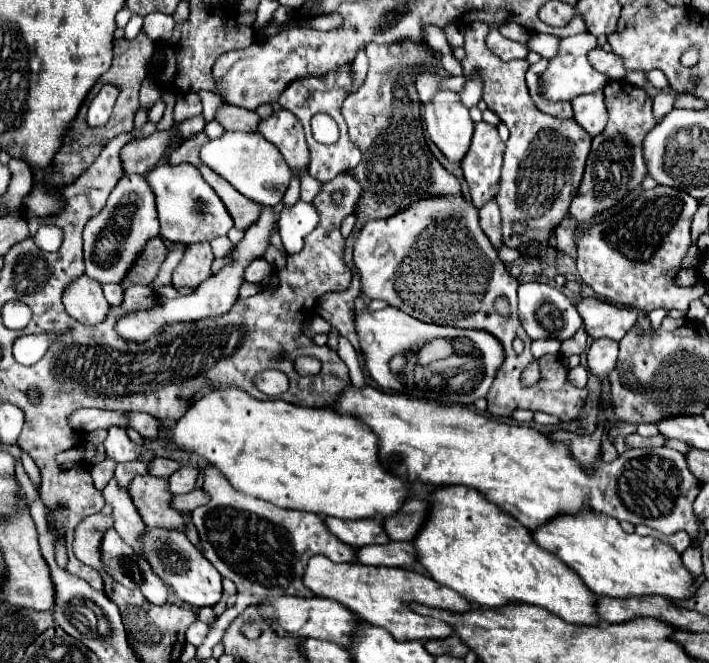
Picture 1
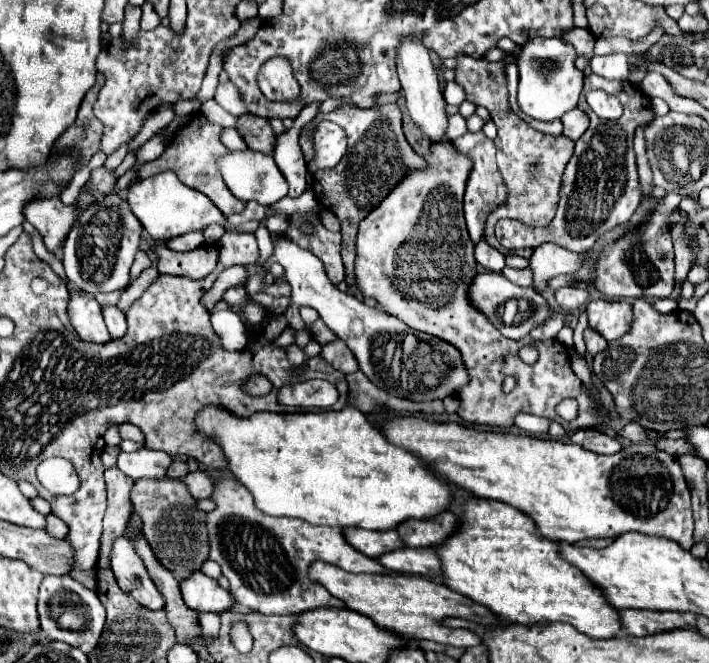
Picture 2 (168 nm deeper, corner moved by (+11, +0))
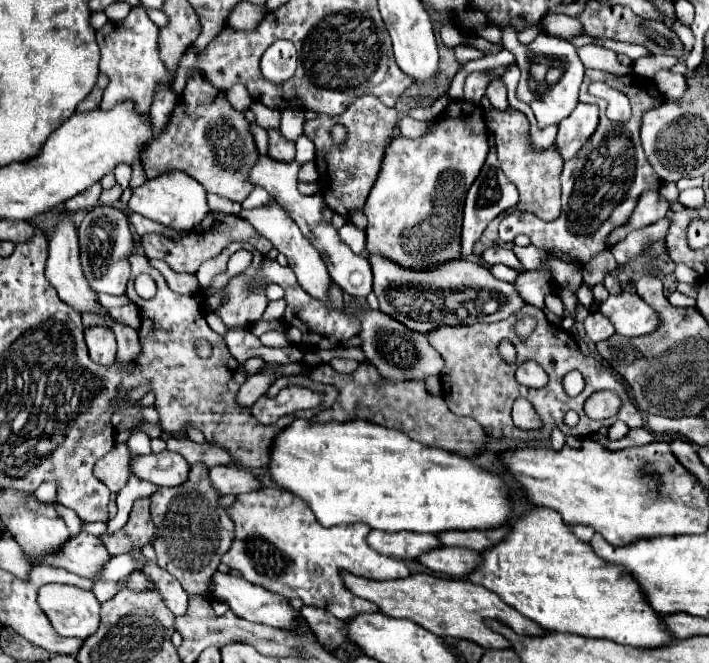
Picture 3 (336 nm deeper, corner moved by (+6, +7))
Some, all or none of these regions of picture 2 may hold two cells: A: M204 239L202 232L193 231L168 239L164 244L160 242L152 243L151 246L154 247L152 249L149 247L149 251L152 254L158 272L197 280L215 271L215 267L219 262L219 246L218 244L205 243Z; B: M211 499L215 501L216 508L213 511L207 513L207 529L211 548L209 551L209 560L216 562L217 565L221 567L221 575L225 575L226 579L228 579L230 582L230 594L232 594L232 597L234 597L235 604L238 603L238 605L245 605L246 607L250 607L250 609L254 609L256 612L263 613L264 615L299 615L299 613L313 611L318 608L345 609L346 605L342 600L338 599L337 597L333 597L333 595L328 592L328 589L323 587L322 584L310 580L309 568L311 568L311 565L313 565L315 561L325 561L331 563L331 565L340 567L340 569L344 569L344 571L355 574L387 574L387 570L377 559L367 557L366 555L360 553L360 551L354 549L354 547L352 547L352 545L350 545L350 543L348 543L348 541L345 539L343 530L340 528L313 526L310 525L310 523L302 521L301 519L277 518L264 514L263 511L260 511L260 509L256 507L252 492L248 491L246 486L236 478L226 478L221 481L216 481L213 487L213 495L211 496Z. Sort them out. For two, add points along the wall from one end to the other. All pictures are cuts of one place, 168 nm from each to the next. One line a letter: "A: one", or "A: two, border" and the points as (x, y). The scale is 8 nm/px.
A: two, border (205, 243), (187, 251), (173, 250), (166, 244), (162, 244)
B: one

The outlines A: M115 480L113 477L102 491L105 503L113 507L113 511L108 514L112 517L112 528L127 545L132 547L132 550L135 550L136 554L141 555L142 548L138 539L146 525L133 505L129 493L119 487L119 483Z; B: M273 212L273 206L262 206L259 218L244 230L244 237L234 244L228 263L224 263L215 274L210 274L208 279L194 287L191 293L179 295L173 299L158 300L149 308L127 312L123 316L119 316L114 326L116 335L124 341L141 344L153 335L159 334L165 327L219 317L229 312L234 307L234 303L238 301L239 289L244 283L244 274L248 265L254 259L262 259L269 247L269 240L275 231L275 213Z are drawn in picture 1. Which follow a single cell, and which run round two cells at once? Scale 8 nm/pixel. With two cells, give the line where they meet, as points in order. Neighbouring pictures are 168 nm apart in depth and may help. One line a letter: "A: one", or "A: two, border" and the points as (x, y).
A: one
B: one

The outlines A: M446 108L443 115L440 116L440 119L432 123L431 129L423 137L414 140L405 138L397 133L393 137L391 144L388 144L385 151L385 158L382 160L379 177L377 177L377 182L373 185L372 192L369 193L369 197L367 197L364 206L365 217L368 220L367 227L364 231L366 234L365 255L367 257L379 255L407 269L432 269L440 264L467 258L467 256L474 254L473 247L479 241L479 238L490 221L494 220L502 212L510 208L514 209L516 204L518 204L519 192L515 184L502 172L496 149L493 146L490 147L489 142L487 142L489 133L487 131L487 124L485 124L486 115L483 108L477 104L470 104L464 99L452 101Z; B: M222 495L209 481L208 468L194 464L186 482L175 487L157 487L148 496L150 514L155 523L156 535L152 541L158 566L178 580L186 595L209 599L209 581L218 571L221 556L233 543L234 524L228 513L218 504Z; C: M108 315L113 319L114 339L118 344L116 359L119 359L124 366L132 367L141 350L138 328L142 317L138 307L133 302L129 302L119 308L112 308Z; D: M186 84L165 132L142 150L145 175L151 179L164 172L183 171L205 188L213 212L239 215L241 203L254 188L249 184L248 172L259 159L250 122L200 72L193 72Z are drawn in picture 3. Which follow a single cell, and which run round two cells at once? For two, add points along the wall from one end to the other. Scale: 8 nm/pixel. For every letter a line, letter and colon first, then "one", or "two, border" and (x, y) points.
A: two, border (490, 147), (479, 172), (466, 191), (463, 203), (460, 252), (464, 257)
B: one
C: two, border (113, 319), (118, 319), (137, 330)
D: two, border (208, 193), (222, 195), (240, 203)

